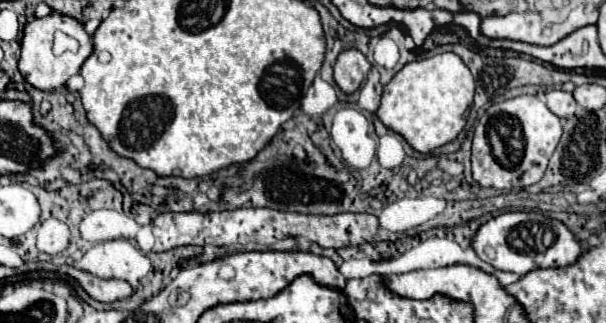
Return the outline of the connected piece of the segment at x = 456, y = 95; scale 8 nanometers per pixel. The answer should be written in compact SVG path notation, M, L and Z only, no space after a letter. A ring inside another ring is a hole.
M442 52L404 64L404 68L384 86L376 114L384 126L404 136L414 150L426 154L448 144L462 132L466 124L464 114L470 108L472 98L474 78L468 66L458 54Z

